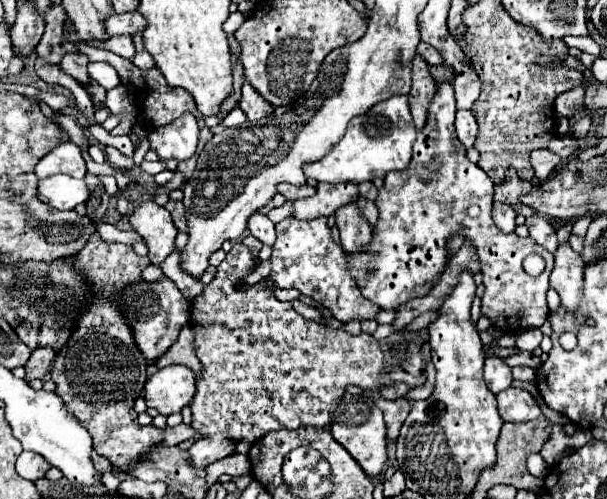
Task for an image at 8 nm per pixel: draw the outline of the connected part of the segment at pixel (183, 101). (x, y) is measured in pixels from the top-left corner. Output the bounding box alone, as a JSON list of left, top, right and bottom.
[143,68,213,178]

